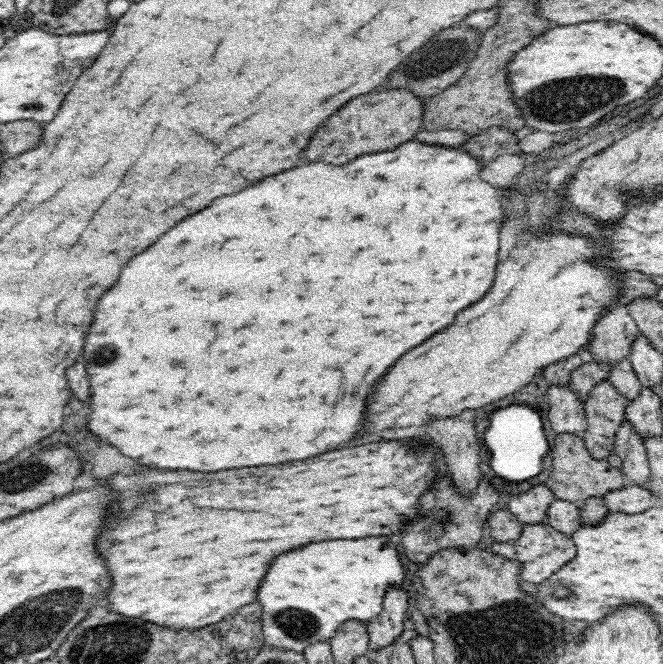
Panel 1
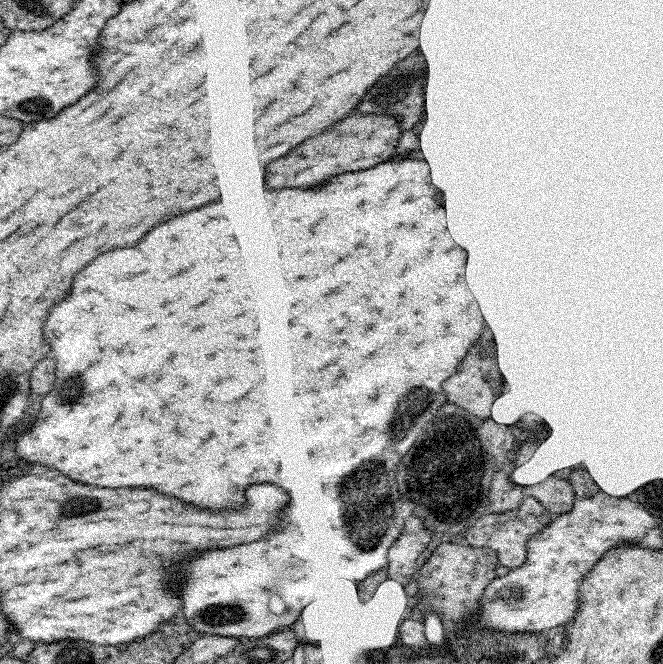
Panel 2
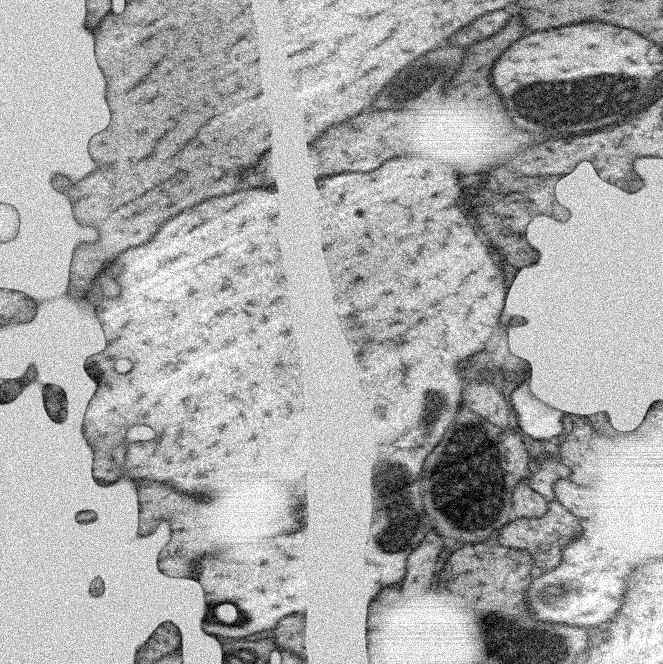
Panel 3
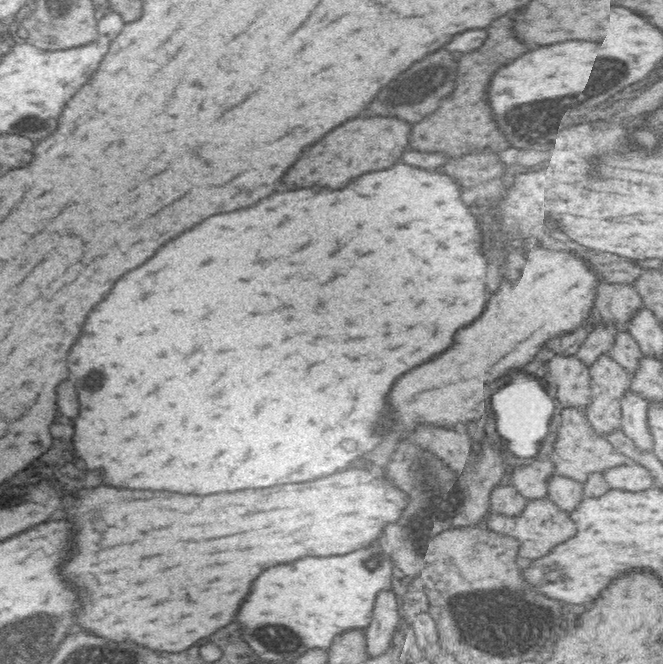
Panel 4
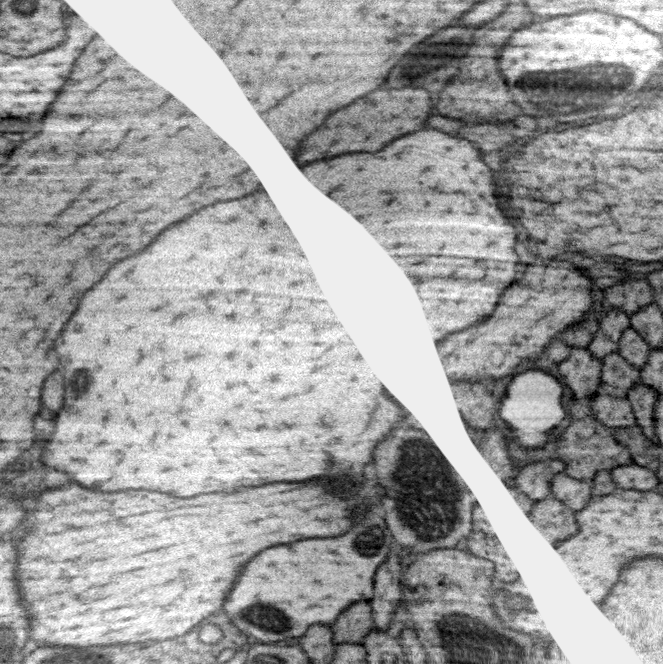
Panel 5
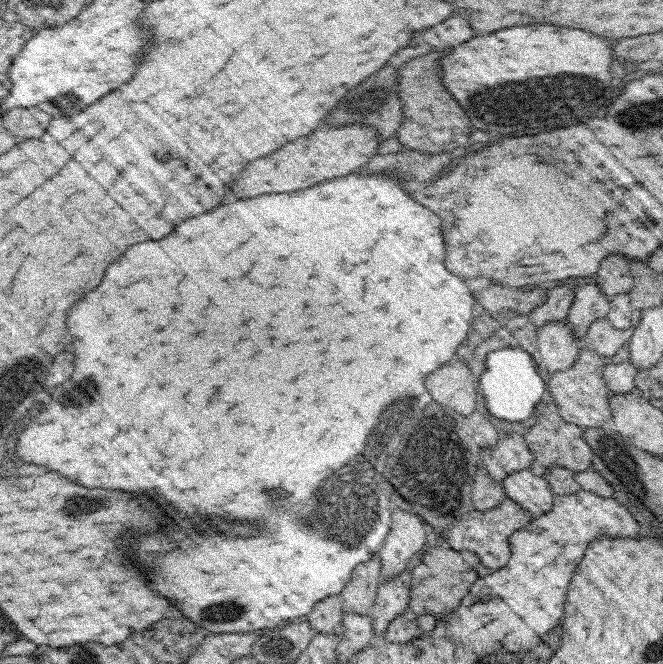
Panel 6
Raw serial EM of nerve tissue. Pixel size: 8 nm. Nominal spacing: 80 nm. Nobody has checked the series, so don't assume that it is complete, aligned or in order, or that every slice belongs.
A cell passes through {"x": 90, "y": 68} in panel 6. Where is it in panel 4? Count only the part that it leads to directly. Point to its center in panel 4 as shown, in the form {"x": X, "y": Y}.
{"x": 25, "y": 94}

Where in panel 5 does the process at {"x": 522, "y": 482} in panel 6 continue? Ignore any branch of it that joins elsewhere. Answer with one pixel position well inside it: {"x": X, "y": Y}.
{"x": 576, "y": 494}

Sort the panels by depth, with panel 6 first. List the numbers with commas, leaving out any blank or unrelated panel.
6, 2, 3, 5, 4, 1

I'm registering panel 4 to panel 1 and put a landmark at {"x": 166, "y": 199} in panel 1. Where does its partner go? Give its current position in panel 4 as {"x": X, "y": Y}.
{"x": 160, "y": 218}

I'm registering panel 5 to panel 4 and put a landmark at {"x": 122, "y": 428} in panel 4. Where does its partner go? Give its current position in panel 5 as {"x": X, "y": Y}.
{"x": 107, "y": 425}

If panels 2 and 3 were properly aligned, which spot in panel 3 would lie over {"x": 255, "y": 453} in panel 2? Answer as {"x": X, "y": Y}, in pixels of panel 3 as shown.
{"x": 251, "y": 452}

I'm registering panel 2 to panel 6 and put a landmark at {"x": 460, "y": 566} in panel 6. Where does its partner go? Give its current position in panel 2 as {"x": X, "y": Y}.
{"x": 469, "y": 564}

